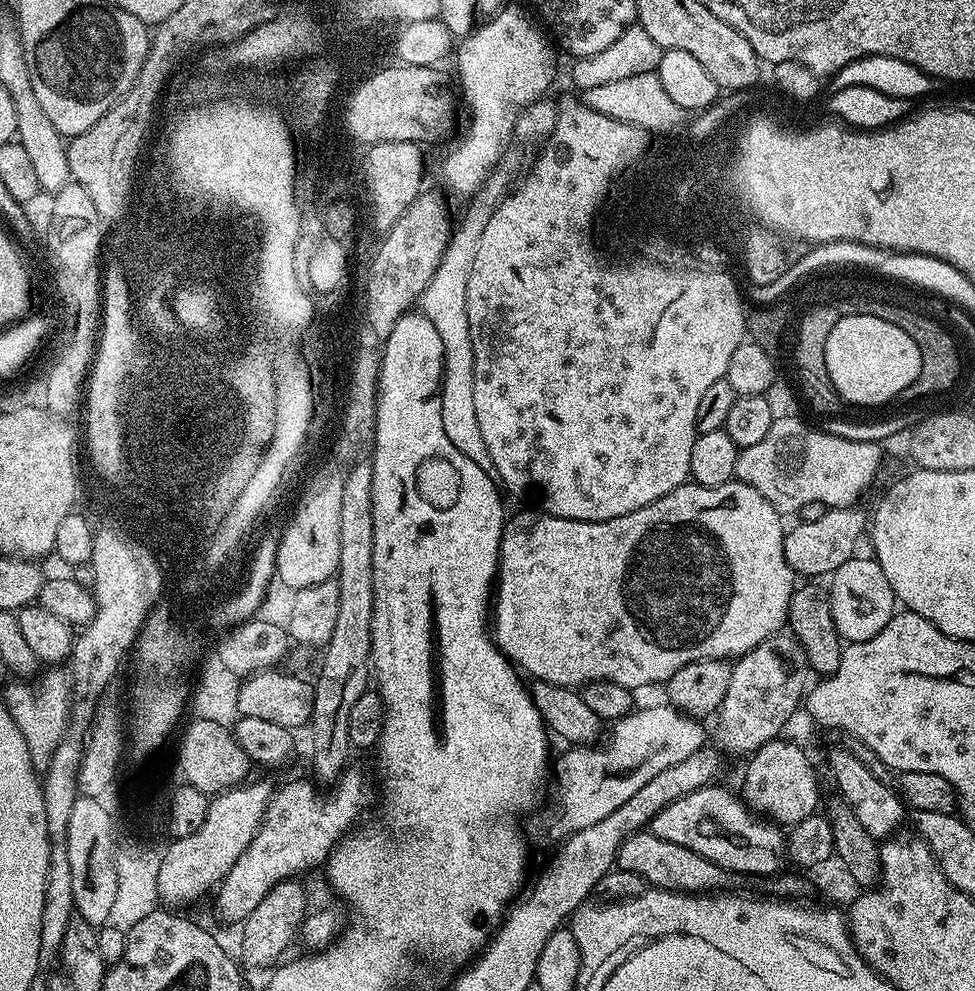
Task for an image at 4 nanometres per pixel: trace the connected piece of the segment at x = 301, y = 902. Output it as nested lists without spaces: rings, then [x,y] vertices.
[[[293,878],[278,882],[278,886],[274,886],[270,890],[270,894],[266,894],[266,898],[262,898],[262,902],[258,902],[258,906],[254,909],[254,914],[250,914],[245,918],[240,932],[240,956],[238,952],[238,960],[245,969],[248,968],[268,968],[281,963],[284,951],[292,942],[292,938],[301,931],[304,923],[304,917],[309,915],[308,908],[308,892],[299,884],[299,879]]]

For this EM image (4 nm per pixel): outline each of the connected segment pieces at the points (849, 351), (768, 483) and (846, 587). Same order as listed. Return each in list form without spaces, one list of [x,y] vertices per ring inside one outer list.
[[[843,320],[840,328],[832,332],[825,346],[826,367],[832,368],[832,381],[841,383],[841,401],[849,400],[852,404],[884,404],[887,400],[900,398],[903,391],[918,378],[922,370],[922,354],[918,342],[914,342],[906,331],[899,329],[893,322],[880,320]]]
[[[777,415],[762,442],[737,451],[735,479],[754,486],[781,514],[799,513],[811,504],[823,504],[825,509],[850,508],[875,482],[884,460],[880,449],[874,441],[836,437],[823,427],[811,428],[796,416]]]
[[[861,554],[853,555],[851,560],[842,562],[836,572],[831,573],[832,588],[828,595],[833,622],[841,641],[857,644],[866,638],[874,638],[886,622],[897,611],[898,601],[886,574],[882,574],[882,566],[876,559],[868,560]]]

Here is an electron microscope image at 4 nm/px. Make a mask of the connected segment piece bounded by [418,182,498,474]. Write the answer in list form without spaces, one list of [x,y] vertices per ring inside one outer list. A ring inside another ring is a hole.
[[[492,182],[485,183],[483,189],[471,199],[464,221],[453,231],[448,249],[442,254],[442,262],[438,262],[438,270],[434,270],[434,278],[426,286],[424,295],[418,304],[424,316],[434,322],[434,330],[438,330],[438,338],[442,338],[444,347],[444,379],[440,382],[442,398],[442,430],[446,430],[446,438],[454,442],[454,446],[474,466],[482,466],[482,470],[495,473],[496,467],[490,458],[490,450],[486,450],[486,442],[482,442],[482,430],[478,430],[478,418],[474,415],[474,350],[470,342],[470,322],[466,316],[466,286],[470,283],[470,274],[474,270],[474,257],[478,254],[478,242],[482,242],[482,230],[490,222],[492,210],[498,203],[496,188]]]

